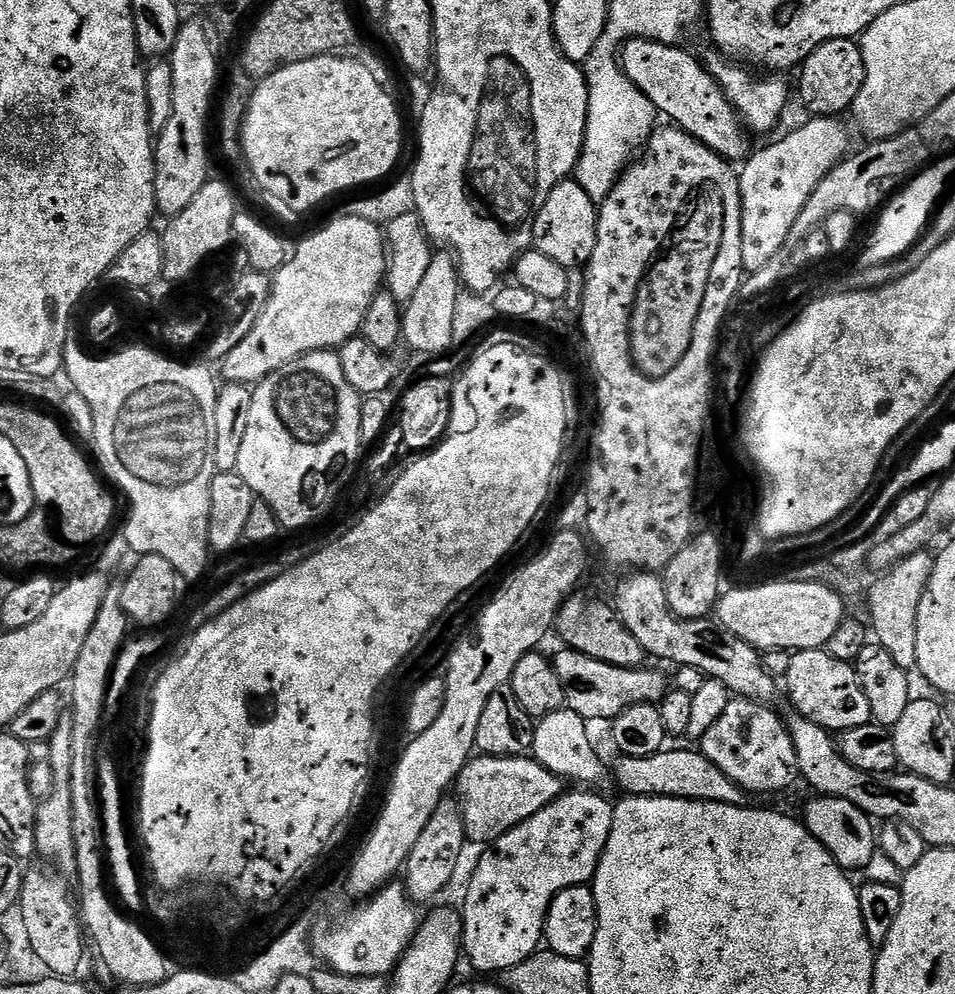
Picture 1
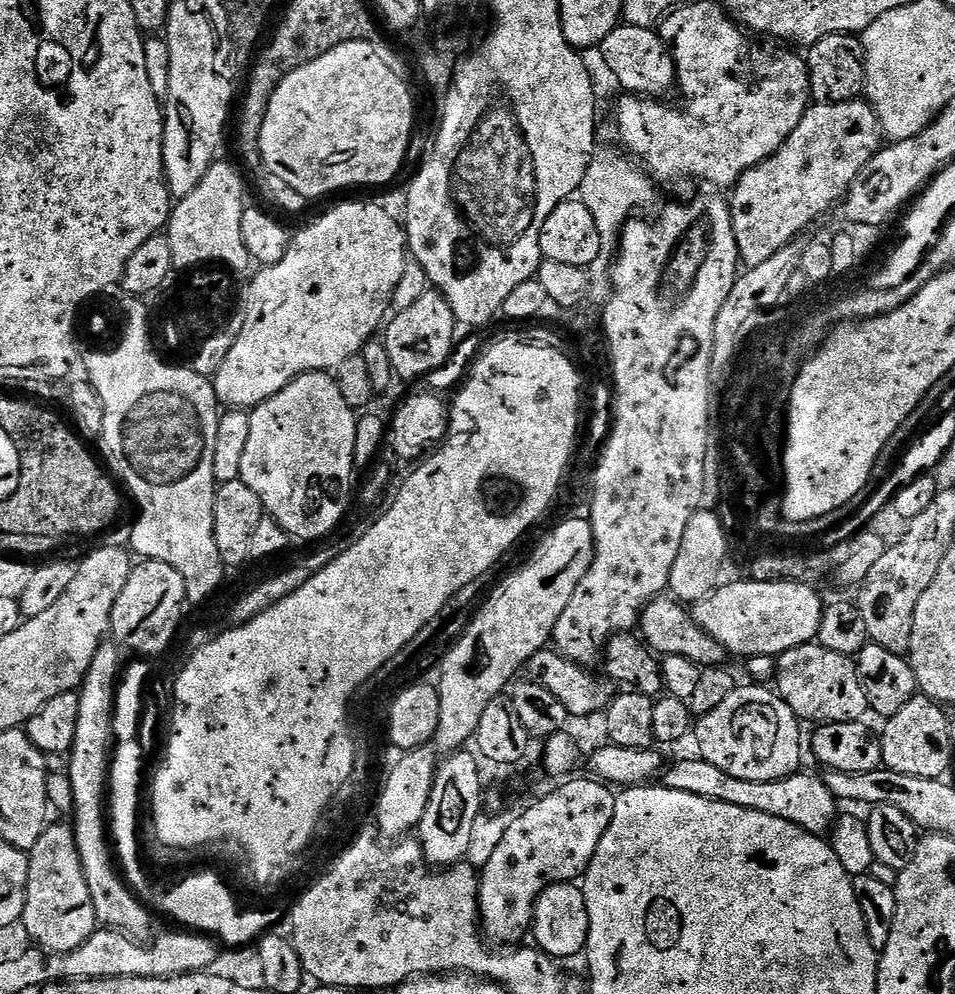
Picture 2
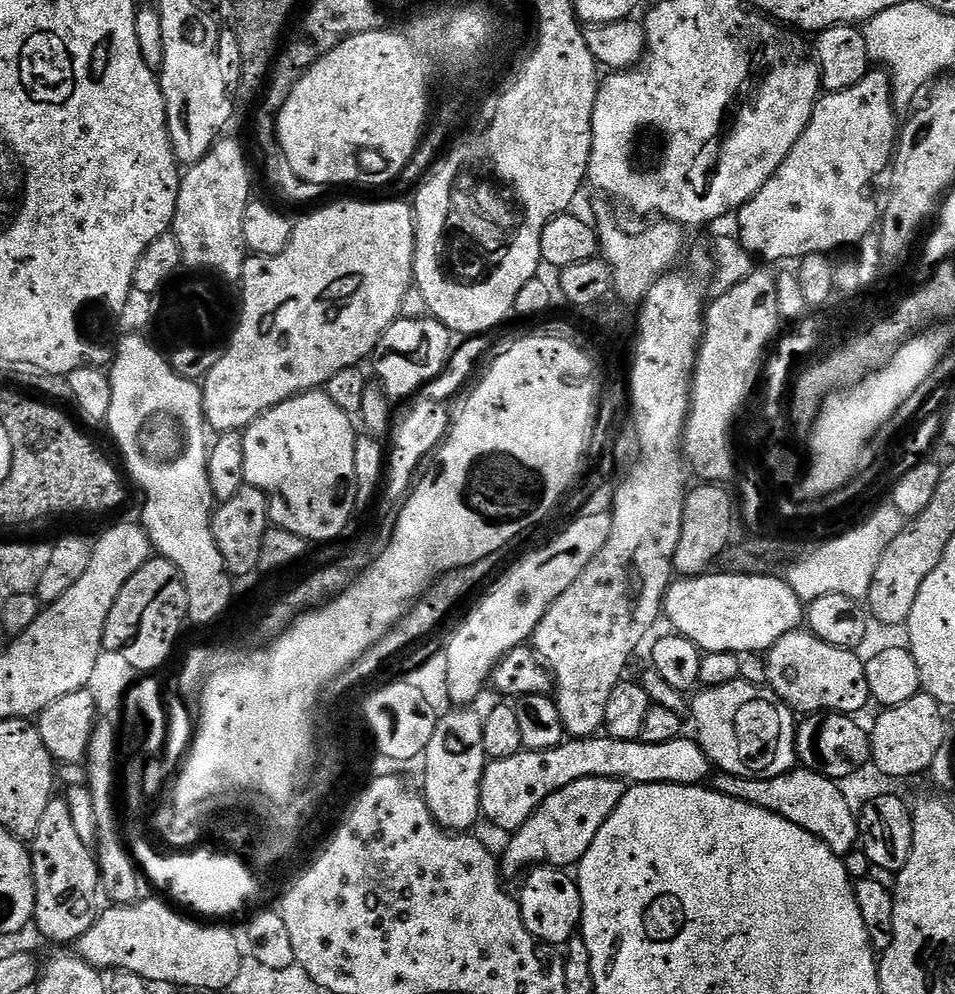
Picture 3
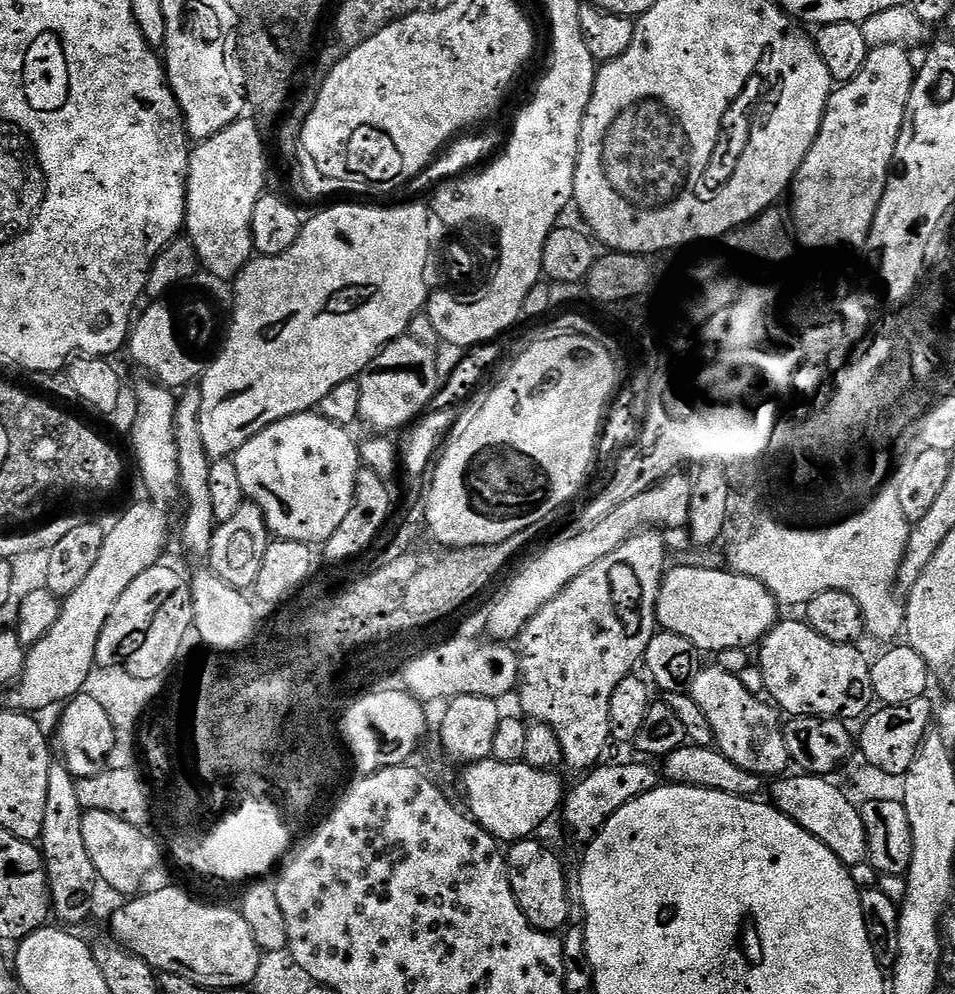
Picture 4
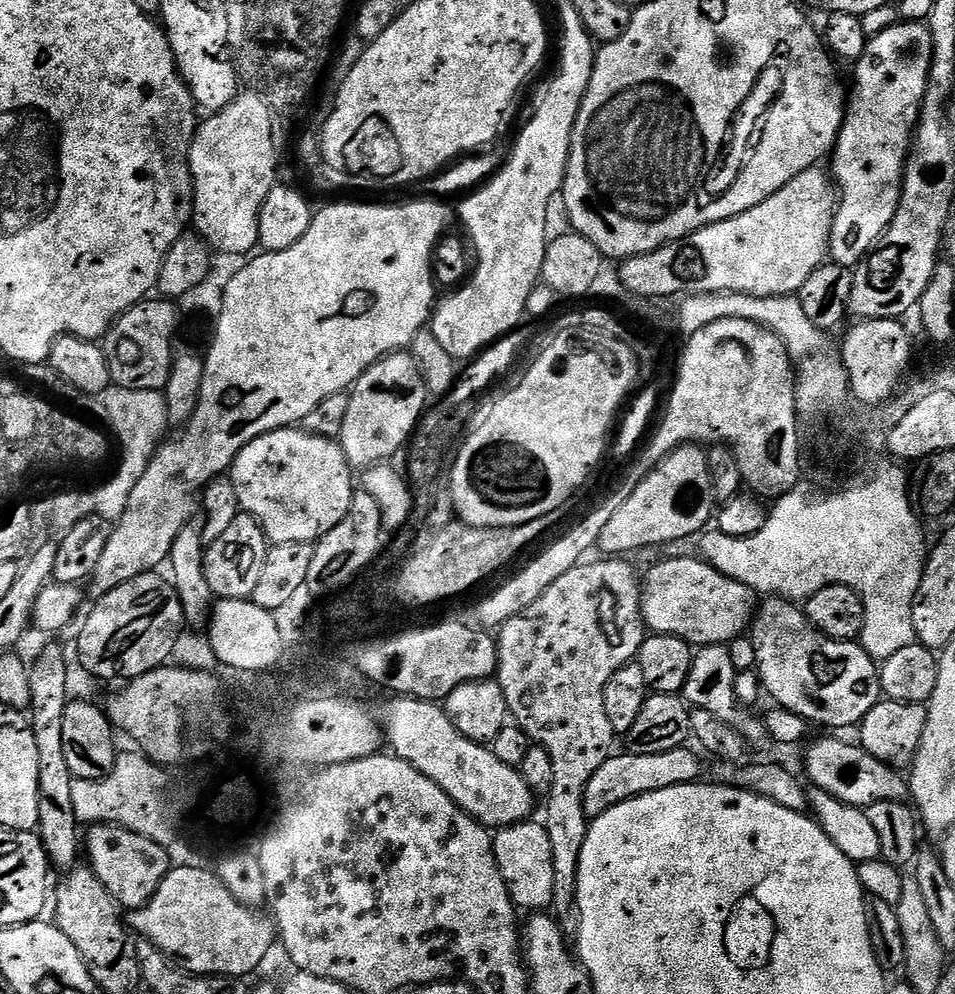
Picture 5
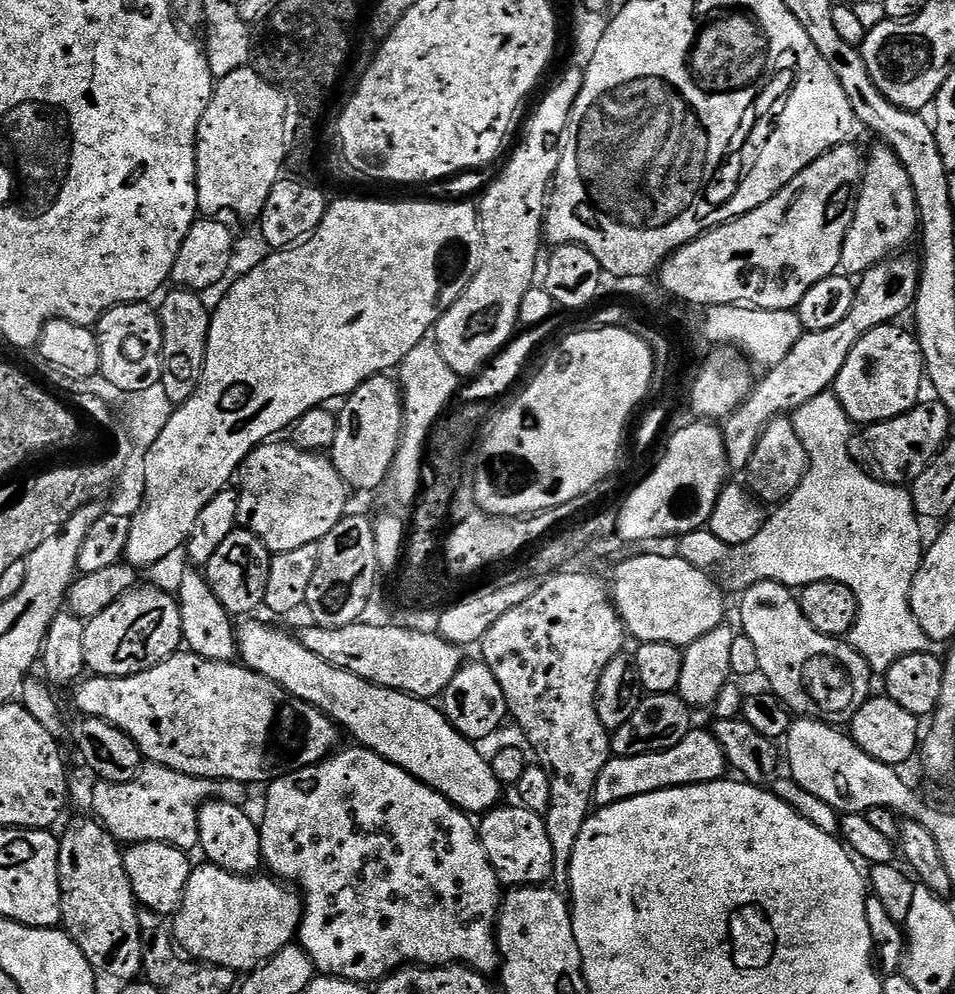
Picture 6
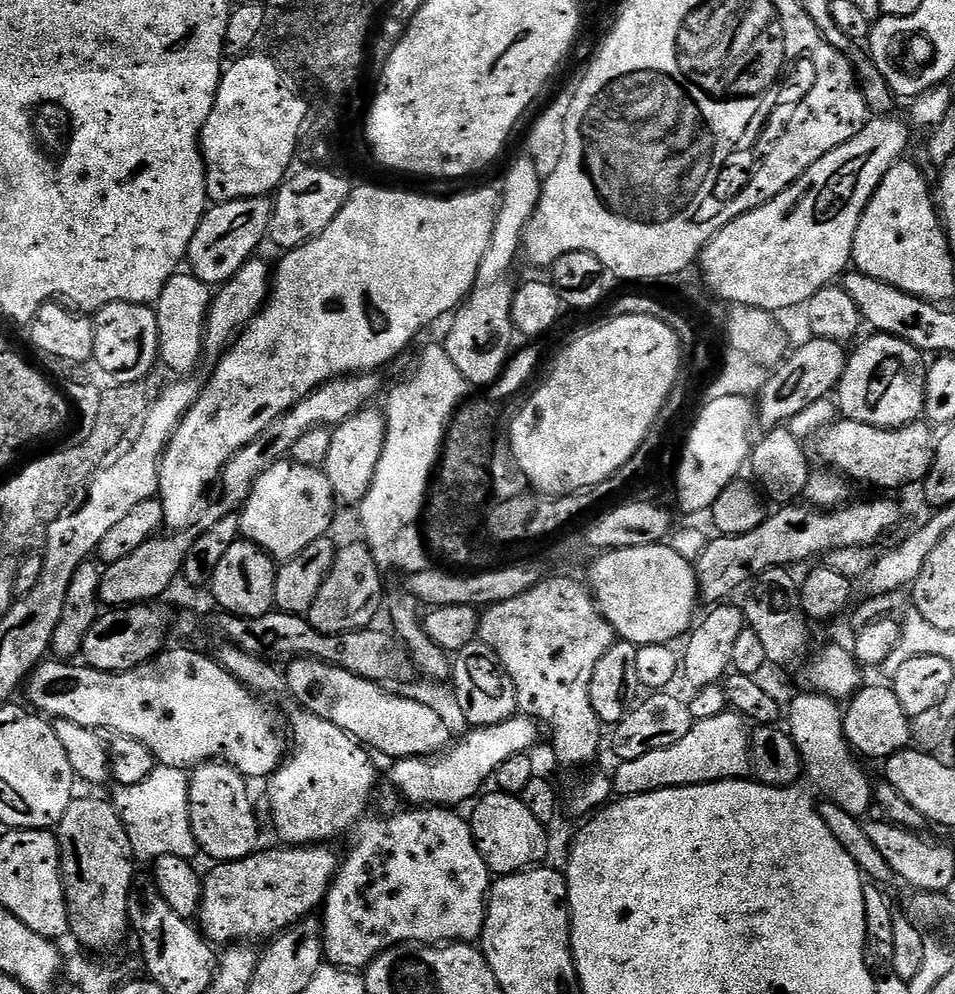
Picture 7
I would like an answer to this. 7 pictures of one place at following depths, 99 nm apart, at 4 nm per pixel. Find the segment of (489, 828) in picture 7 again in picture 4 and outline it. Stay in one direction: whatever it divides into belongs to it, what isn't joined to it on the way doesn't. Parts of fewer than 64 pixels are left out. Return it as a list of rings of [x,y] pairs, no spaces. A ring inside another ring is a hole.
[[[536,838],[518,840],[507,849],[508,877],[510,878],[510,886],[514,890],[514,898],[518,902],[518,906],[522,906],[522,914],[526,914],[528,921],[531,922],[539,932],[556,934],[559,933],[572,918],[570,906],[574,902],[568,896],[570,876],[569,873],[564,873],[563,862],[560,861],[546,845],[539,844],[538,841],[539,839]]]

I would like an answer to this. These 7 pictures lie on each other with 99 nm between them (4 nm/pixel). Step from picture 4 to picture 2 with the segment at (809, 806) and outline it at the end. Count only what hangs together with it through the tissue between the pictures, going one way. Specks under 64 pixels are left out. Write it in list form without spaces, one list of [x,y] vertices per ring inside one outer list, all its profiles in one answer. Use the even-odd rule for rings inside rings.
[[[699,758],[671,764],[669,763],[662,772],[662,784],[665,788],[726,802],[730,806],[742,806],[746,810],[765,812],[819,836],[831,829],[838,812],[838,802],[835,796],[830,794],[823,779],[806,772],[770,782],[746,782],[746,778],[733,778],[732,775],[726,774],[726,770],[718,770],[718,766]]]

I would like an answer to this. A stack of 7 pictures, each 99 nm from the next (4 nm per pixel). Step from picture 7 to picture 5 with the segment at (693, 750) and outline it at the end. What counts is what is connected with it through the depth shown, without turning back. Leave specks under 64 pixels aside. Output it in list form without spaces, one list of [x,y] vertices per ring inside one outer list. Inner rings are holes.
[[[691,747],[675,748],[666,754],[634,754],[628,752],[619,756],[613,754],[609,756],[602,766],[590,778],[586,786],[584,795],[584,805],[586,814],[590,818],[601,816],[603,812],[608,812],[614,806],[627,804],[635,796],[647,796],[655,794],[658,790],[666,790],[670,786],[679,784],[695,784],[701,779],[700,760],[691,752]]]

